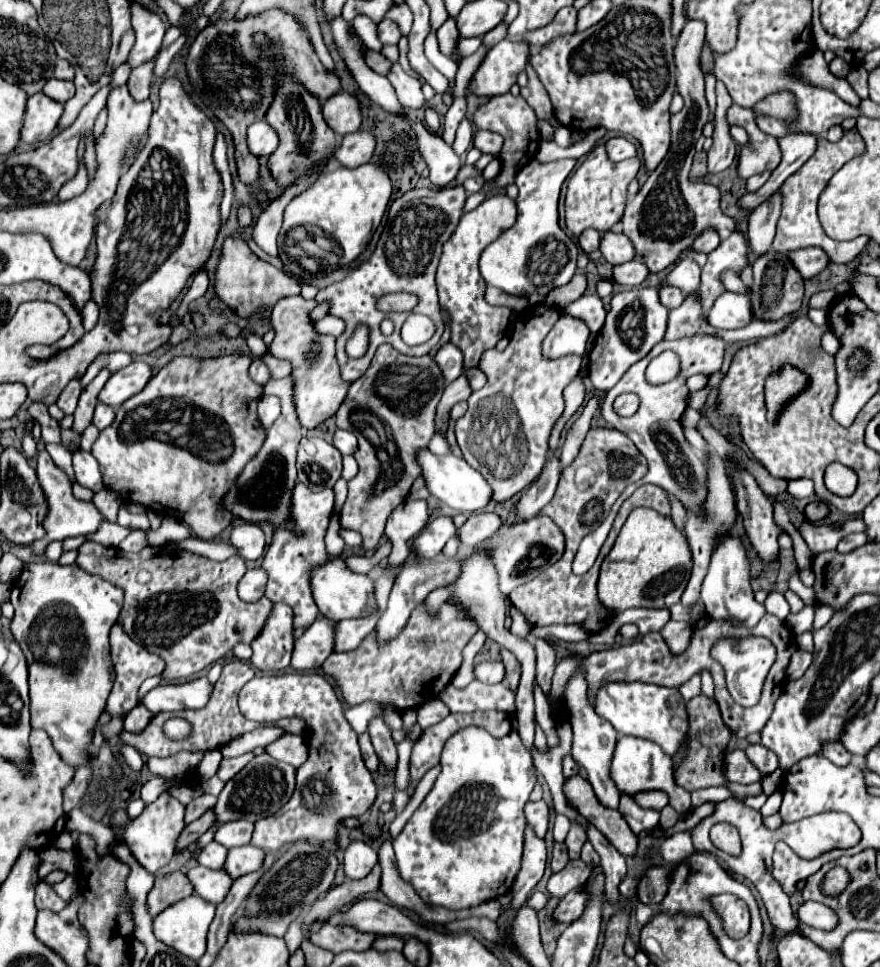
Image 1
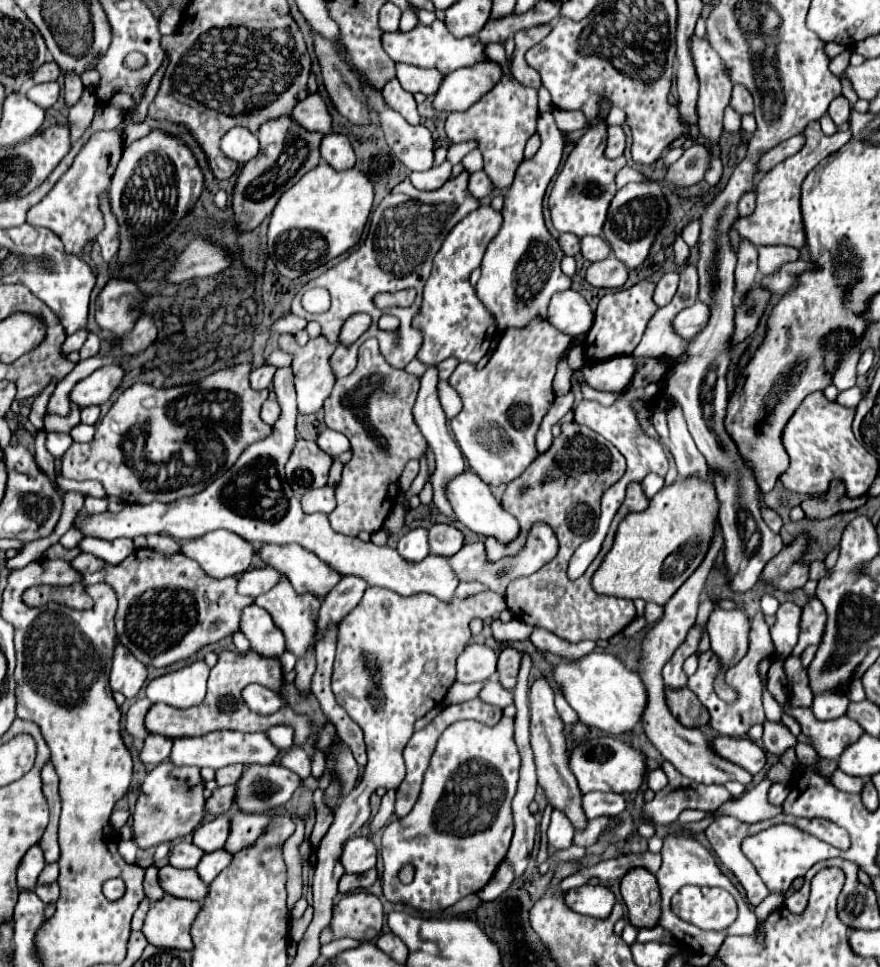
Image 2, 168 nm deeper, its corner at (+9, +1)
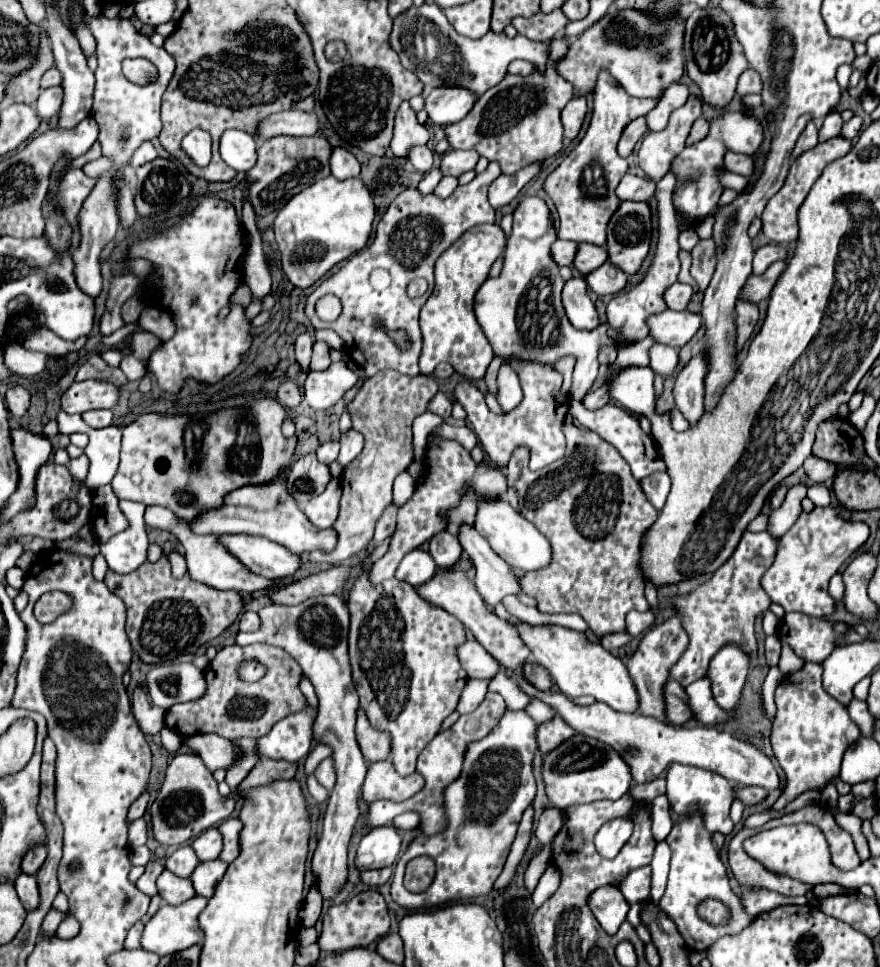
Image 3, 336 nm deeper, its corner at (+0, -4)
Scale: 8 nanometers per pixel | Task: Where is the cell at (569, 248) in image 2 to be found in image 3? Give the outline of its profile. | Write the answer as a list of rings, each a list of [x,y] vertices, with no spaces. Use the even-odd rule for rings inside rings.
[[[555,240],[551,246],[551,254],[553,260],[559,266],[569,266],[575,260],[575,252],[577,252],[577,244],[575,242],[567,242],[567,240]]]

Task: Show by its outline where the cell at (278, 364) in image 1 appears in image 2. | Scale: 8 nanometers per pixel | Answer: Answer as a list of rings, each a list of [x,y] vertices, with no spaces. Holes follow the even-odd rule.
[[[274,351],[270,357],[266,357],[266,361],[274,367],[286,367],[292,363],[292,355],[286,351]]]

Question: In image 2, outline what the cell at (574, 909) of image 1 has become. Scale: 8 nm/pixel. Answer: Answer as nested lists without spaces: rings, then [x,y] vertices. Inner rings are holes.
[[[598,883],[598,885],[582,885],[578,889],[570,889],[566,893],[566,905],[582,915],[590,915],[596,919],[606,919],[612,913],[616,903],[614,893]]]

